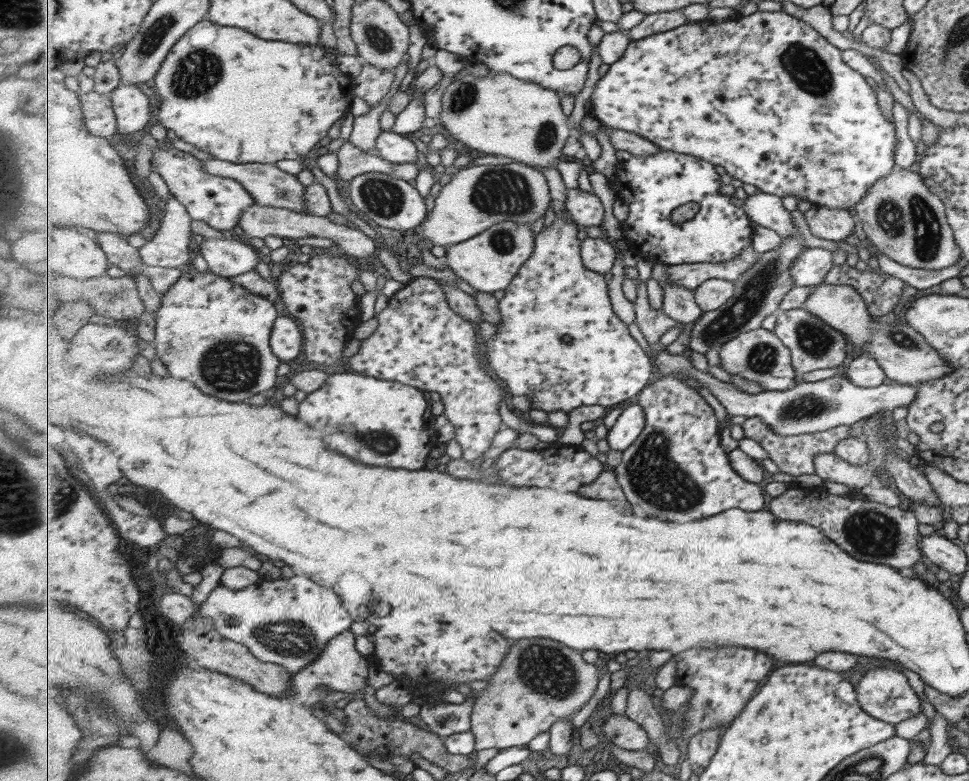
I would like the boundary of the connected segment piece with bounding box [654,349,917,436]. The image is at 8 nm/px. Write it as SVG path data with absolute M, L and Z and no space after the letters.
M664 349L654 356L655 365L662 376L683 375L695 379L702 387L708 389L712 395L722 404L728 415L747 416L747 418L759 417L763 423L773 429L777 435L794 436L824 432L839 426L849 426L859 420L872 416L877 412L890 413L895 408L905 407L915 399L917 388L914 385L879 384L873 388L863 388L854 385L838 375L819 382L798 383L795 388L787 392L761 392L749 394L738 390L733 382L721 382L708 372L697 370L695 365L685 354L675 355Z

